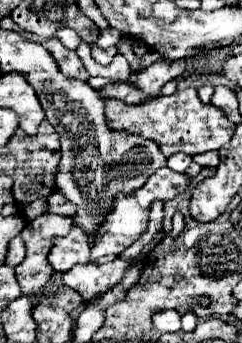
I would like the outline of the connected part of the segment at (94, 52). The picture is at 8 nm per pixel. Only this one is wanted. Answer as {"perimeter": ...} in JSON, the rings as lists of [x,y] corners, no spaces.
{"perimeter":[[[96,44],[91,45],[91,55],[102,66],[108,65],[116,55],[116,47],[100,49]]]}

